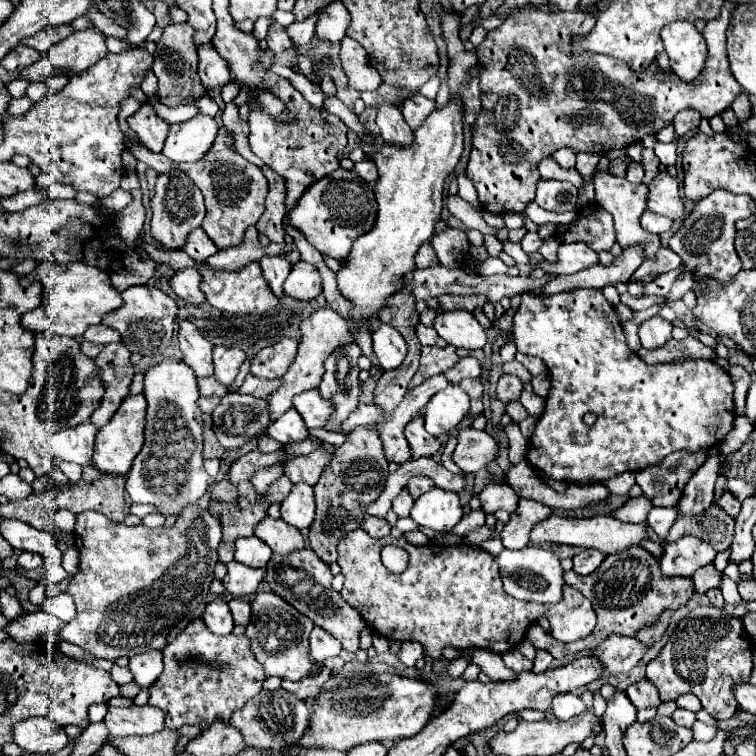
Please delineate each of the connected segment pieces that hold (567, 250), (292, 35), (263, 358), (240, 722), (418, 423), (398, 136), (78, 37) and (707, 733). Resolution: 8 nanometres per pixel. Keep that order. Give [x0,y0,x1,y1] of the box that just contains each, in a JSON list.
[[537,243,597,275],[287,15,317,47],[251,339,299,379],[231,689,309,749],[405,417,439,459],[375,103,413,145],[49,27,107,73],[691,721,717,741]]

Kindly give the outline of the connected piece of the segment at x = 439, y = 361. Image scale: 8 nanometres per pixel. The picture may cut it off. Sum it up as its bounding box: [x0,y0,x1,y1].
[409,345,459,389]

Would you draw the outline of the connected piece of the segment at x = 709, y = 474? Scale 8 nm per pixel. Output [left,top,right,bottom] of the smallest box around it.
[677,453,719,515]

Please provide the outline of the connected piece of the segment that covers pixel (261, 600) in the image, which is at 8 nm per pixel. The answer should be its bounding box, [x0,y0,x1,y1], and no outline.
[245,593,321,681]

